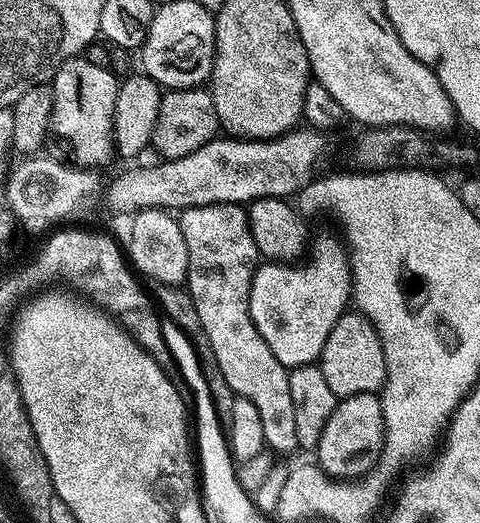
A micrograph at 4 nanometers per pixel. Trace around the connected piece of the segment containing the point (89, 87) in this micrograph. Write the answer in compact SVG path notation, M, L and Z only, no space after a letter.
M83 58L65 60L50 81L54 110L52 111L51 135L68 147L77 165L89 170L99 169L108 159L113 159L112 119L118 76L111 67L94 66Z

